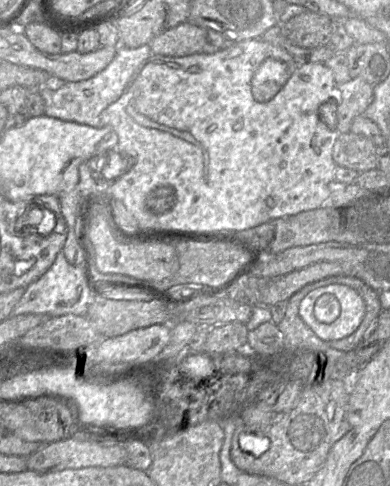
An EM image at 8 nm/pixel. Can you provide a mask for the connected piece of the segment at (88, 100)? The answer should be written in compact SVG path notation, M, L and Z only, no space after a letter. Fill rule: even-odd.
M148 44L138 48L128 48L119 45L112 62L95 76L83 81L53 83L41 87L39 93L45 103L44 115L91 127L102 126L100 121L102 111L121 97L136 69L151 54Z

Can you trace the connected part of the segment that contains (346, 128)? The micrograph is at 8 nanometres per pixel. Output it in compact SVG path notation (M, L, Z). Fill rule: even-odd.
M362 78L337 84L341 93L341 103L337 108L337 127L339 134L350 132L355 117L363 115L374 99L374 86Z

